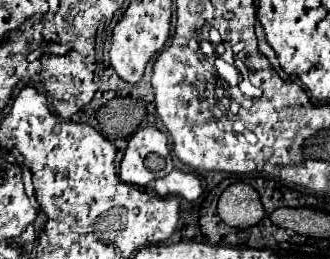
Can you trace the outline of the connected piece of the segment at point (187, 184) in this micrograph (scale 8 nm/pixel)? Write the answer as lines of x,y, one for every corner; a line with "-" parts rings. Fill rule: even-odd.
173,168
167,176
157,178
153,182
153,188
159,196
181,196
185,200
197,200
203,192
201,180
193,172
183,172

